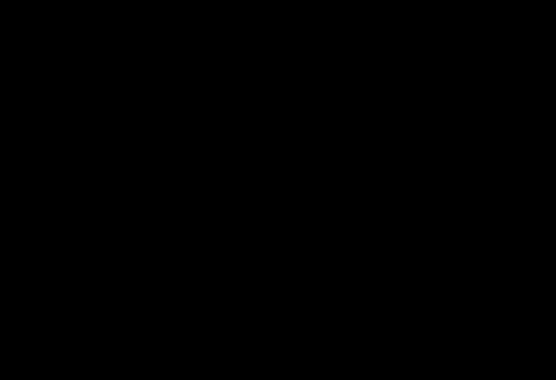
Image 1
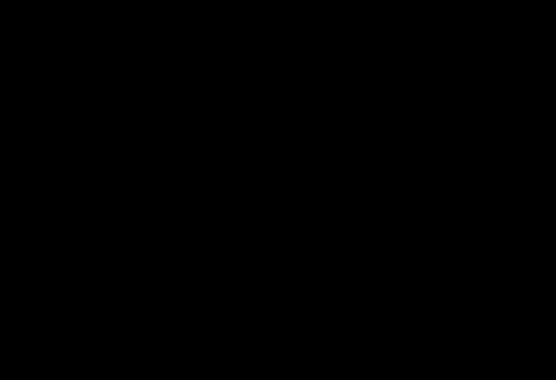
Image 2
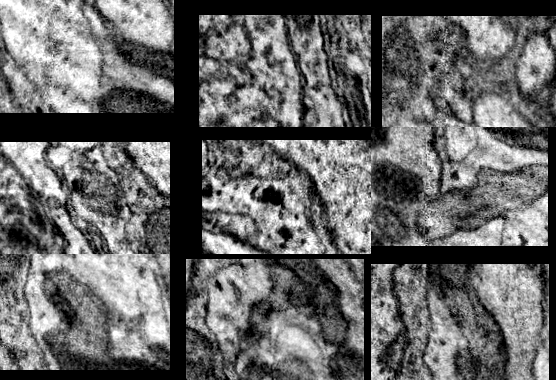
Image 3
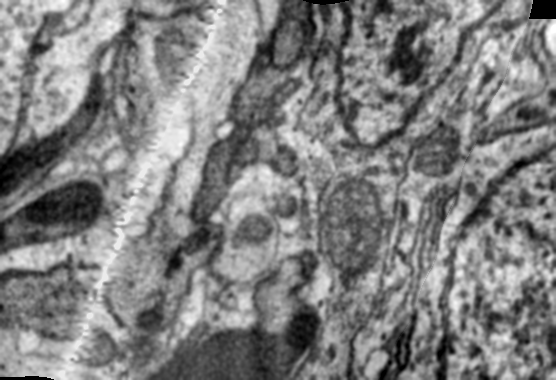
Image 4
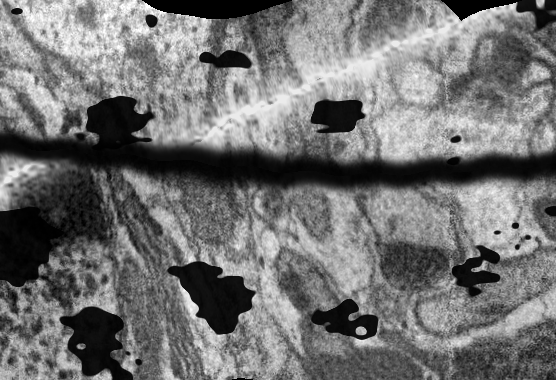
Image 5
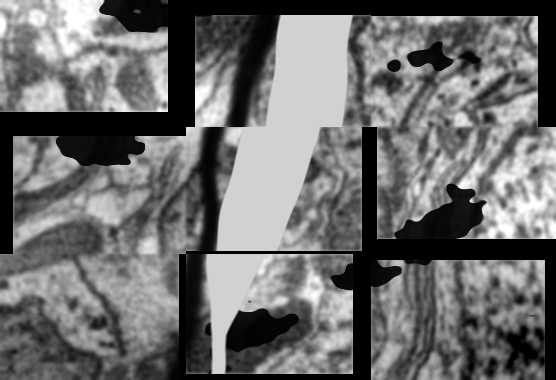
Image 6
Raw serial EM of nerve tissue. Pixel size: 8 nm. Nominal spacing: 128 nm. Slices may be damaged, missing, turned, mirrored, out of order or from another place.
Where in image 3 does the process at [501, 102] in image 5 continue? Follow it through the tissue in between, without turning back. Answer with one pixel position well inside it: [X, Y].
[41, 12]

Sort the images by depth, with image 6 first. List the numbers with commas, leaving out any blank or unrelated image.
6, 4, 3, 5

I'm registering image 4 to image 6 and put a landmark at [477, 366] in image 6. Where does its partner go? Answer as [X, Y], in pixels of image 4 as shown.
[458, 379]

